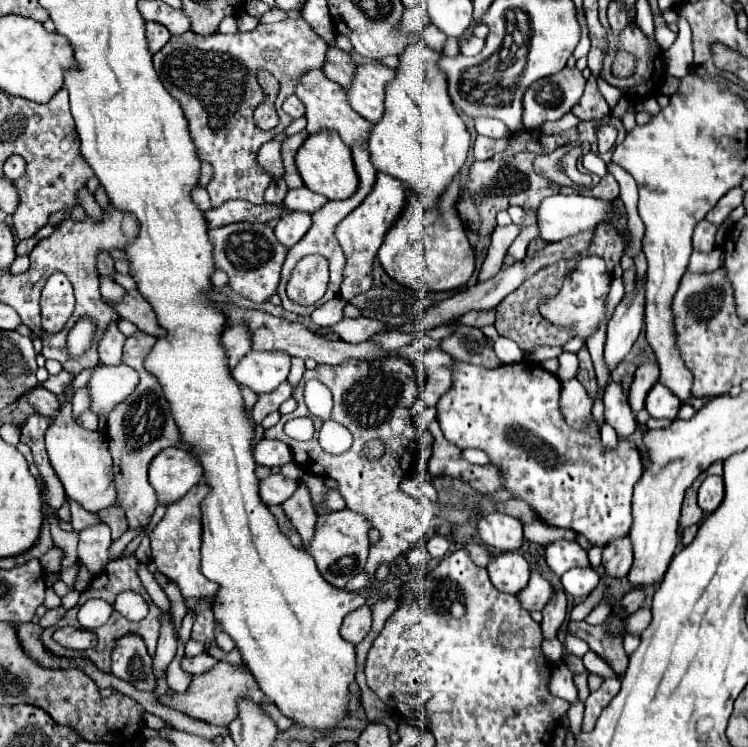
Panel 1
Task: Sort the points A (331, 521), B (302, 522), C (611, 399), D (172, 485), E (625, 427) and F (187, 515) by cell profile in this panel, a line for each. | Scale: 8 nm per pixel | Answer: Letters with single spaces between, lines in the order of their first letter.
A
B
C E
D
F

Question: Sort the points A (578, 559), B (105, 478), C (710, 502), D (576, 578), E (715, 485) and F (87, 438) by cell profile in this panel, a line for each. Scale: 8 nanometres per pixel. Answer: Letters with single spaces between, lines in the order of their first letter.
A
B F
C E
D

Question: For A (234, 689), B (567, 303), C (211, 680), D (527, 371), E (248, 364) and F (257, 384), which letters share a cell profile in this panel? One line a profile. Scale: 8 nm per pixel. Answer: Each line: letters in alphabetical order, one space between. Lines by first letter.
A C
B
D
E F

